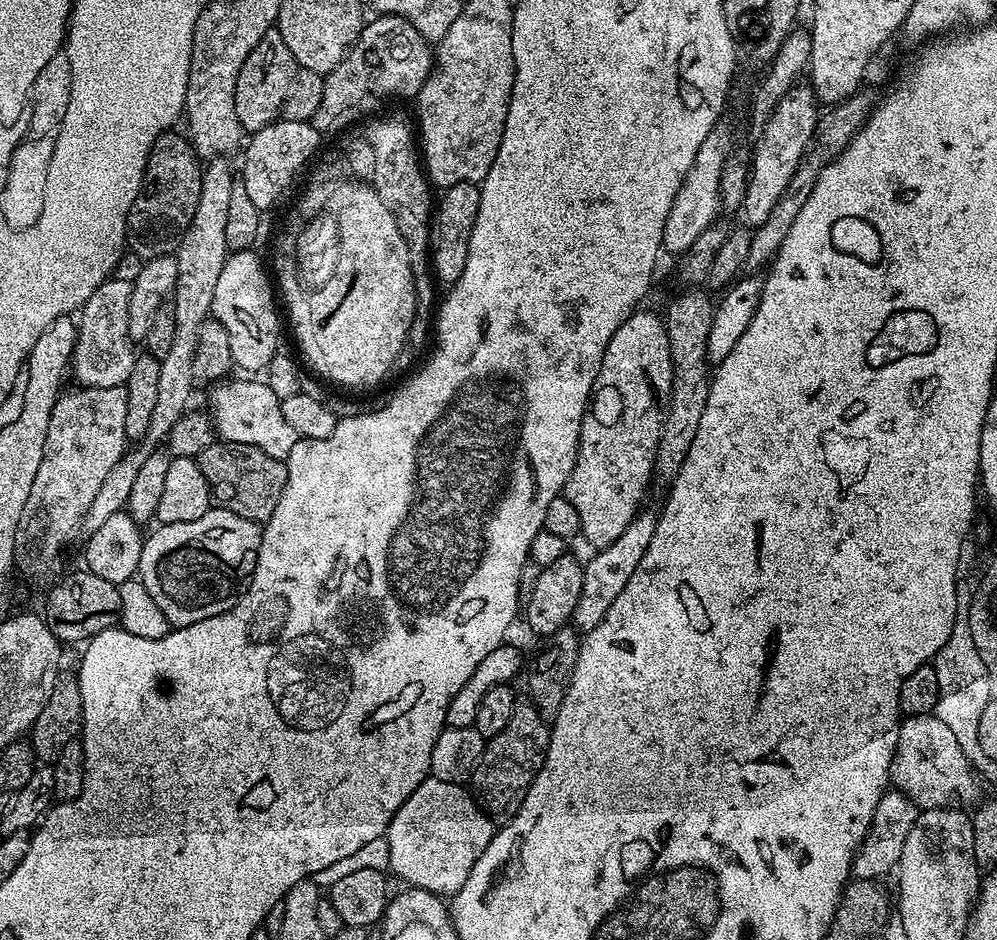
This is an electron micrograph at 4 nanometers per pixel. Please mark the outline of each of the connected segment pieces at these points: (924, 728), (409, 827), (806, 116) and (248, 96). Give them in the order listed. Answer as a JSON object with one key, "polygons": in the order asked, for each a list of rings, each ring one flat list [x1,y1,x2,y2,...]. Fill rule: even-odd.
{"polygons":[[[934,714,904,716,901,719,890,784,895,791,909,796,917,809,947,808,953,802,960,806,968,806,964,805,968,803,971,805,981,799,976,780,978,776,972,763,966,754,962,754,962,746,958,746,946,722]],[[429,776,398,808,384,835,389,844,389,869,392,874,394,872,406,880,404,882,411,887,426,889,439,896,457,895,462,883,468,880,474,862,486,850,495,833,495,821,485,815,467,787]],[[800,82,788,91,786,98,782,98,782,102,778,102,774,114,770,114,764,131,759,133,757,140,760,141,752,152,752,166,750,164,747,169,742,213,744,212,745,220,743,223,749,229,755,230,760,224,766,222,774,206,790,186,791,178,798,169,803,151,806,150,810,136,814,134,815,124,821,113,815,92,807,83]],[[270,30,258,38,254,50,242,70,238,70,238,82,234,86,234,111,237,122,245,133,253,134,274,123,284,110,284,99,298,71,297,62,286,46,285,39,277,30]]]}

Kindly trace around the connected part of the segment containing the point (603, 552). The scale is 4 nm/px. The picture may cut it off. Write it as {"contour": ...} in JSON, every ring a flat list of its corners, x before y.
{"contour":[[641,511,614,542,593,551,593,556,586,560,582,574,582,594,578,598,578,606,574,606,571,618,571,623,581,633,594,630,594,626,598,626,602,618,606,618,606,610,614,606,614,598,618,598,618,594,626,590,626,582,630,582,634,570,638,570,638,562,642,562,642,554,646,554,646,546,650,546,650,538,654,538,657,519,655,511]]}

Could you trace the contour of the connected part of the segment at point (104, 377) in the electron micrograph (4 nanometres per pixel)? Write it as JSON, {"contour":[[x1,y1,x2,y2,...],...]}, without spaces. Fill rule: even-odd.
{"contour":[[115,278,101,279,98,290,90,294,90,298,78,313,76,325,76,345,72,351,70,365,71,375,76,375,75,383,82,388,119,388,128,383,130,370,134,366,137,353,132,352,133,337,128,335,128,303,132,282,118,281]]}

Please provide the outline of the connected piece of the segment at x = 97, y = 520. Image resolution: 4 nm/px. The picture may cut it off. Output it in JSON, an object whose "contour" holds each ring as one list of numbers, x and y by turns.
{"contour":[[220,160,203,169,202,194,198,198,198,210,194,210,194,218,190,218,190,226,176,247,175,257,178,262,178,282,174,293,175,331,170,350,160,358,160,375,158,377,158,399,154,405,154,414,148,432,135,446,125,451,124,457,110,470,106,482,102,482,102,490,98,490,98,498,90,506,84,516,79,531,87,534,98,530,106,518,118,514,127,505,130,488,137,477,139,467,148,455,157,451,158,446,165,443,166,437,185,412,189,411,188,399,192,396,194,381,194,354,198,346,198,330,202,330,202,322,209,319,214,302,214,290,218,287,218,274,222,274,222,266,227,262,230,249,226,246,226,210,230,210,230,190,234,173,228,164]]}

